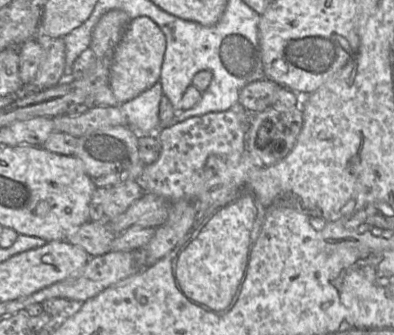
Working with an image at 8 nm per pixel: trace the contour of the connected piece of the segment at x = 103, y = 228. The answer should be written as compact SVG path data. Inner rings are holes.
M88 221L68 235L66 240L94 257L109 252L115 236L103 222Z

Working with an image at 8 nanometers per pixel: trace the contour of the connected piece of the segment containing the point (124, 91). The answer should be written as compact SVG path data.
M142 16L130 21L115 49L110 68L109 87L119 104L136 98L159 81L165 51L166 37L152 19Z

